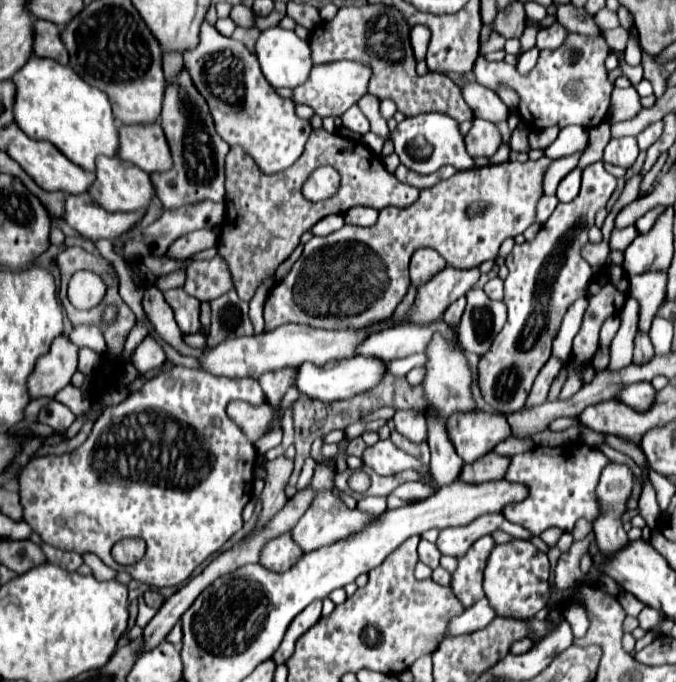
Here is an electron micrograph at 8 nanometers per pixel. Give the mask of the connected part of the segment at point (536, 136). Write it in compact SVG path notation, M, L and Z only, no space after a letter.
M548 127L548 129L538 129L529 134L529 145L532 149L546 149L556 137L558 137L558 127Z

